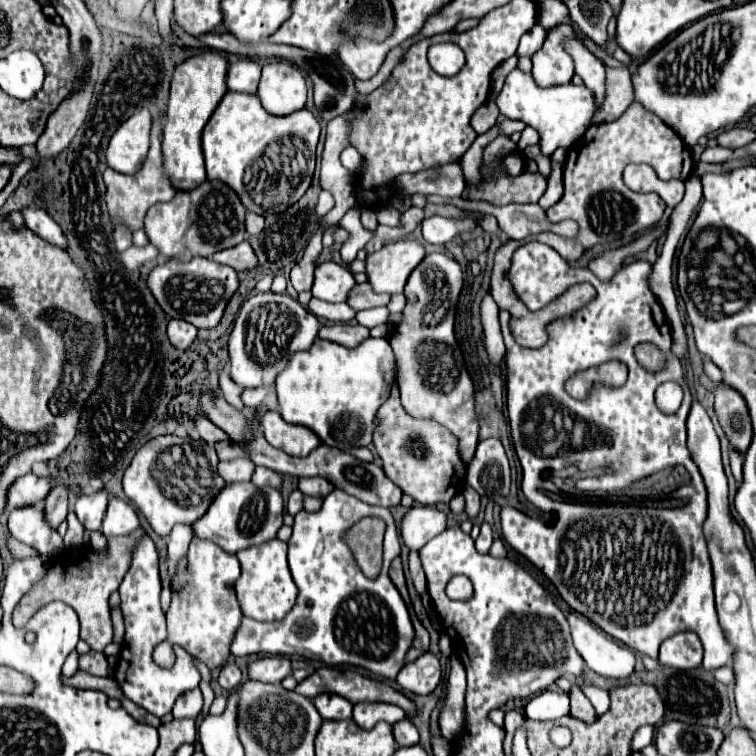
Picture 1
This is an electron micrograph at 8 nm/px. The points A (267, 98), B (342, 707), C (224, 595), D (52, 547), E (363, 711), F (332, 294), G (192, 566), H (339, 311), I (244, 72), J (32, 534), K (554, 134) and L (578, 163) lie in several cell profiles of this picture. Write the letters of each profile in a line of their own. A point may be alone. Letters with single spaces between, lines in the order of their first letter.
A
B
C G
D J
E
F
H
I
K
L

